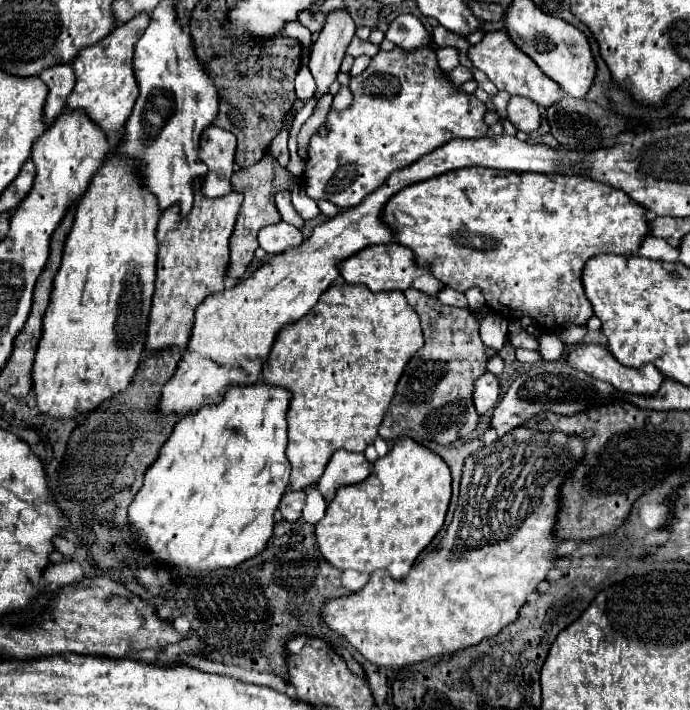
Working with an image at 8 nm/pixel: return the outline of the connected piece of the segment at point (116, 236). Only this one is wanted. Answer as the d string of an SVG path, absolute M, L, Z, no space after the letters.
M111 159L103 163L87 193L77 201L75 223L65 243L61 269L55 275L51 303L43 319L43 337L33 363L33 391L37 409L43 415L53 419L87 415L131 383L147 337L147 317L155 285L155 229L159 217L155 197L151 197L127 169L111 165Z

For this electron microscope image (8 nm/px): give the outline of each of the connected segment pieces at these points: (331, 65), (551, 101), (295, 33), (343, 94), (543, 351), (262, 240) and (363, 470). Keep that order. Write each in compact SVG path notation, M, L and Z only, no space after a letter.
M347 9L327 13L325 27L313 45L309 59L309 69L313 69L313 77L317 81L317 99L325 95L329 85L337 79L341 59L355 37L355 29L357 27Z
M505 31L485 33L483 41L469 49L469 59L473 61L477 69L481 69L497 85L499 91L507 91L509 95L527 97L539 107L551 107L565 95L565 91L559 85L555 85L555 81L551 81L529 55L525 55L523 51L515 47L515 43Z
M299 22L287 23L283 30L283 35L298 40L301 46L310 47L312 33Z
M341 85L339 93L333 97L333 105L331 105L331 107L335 107L335 109L345 109L345 107L351 105L351 101L353 101L353 95L351 95L349 87L347 87L347 85Z
M543 329L539 335L537 351L545 361L559 361L565 351L565 345L561 343L561 339L557 337L557 333L553 329Z
M283 221L275 223L275 225L267 225L259 231L259 245L267 253L281 253L281 251L297 247L301 243L303 243L301 231Z
M339 449L333 453L331 461L327 463L325 473L317 481L317 487L323 493L323 497L327 501L331 501L337 487L359 483L359 481L367 479L369 475L371 475L371 463L365 459L363 453Z

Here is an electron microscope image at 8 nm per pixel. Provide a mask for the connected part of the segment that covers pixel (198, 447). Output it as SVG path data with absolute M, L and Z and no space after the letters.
M265 383L235 387L225 401L191 413L177 421L171 437L161 447L159 457L147 469L143 487L129 505L129 525L135 537L127 543L139 551L139 559L125 559L125 565L135 571L137 583L151 595L177 593L181 579L203 577L215 569L237 567L253 559L267 547L275 511L287 491L291 465L287 461L287 421L289 391L283 387L269 387Z

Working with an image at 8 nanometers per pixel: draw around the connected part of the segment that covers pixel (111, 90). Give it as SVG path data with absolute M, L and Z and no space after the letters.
M139 13L135 21L129 21L129 25L117 25L115 31L111 31L97 45L83 49L73 61L77 81L73 93L67 99L67 109L83 109L83 113L87 113L89 119L99 125L105 135L113 135L123 129L139 95L135 77L131 77L131 49L135 49L135 41L139 41L147 25L149 17L143 17L143 13Z

